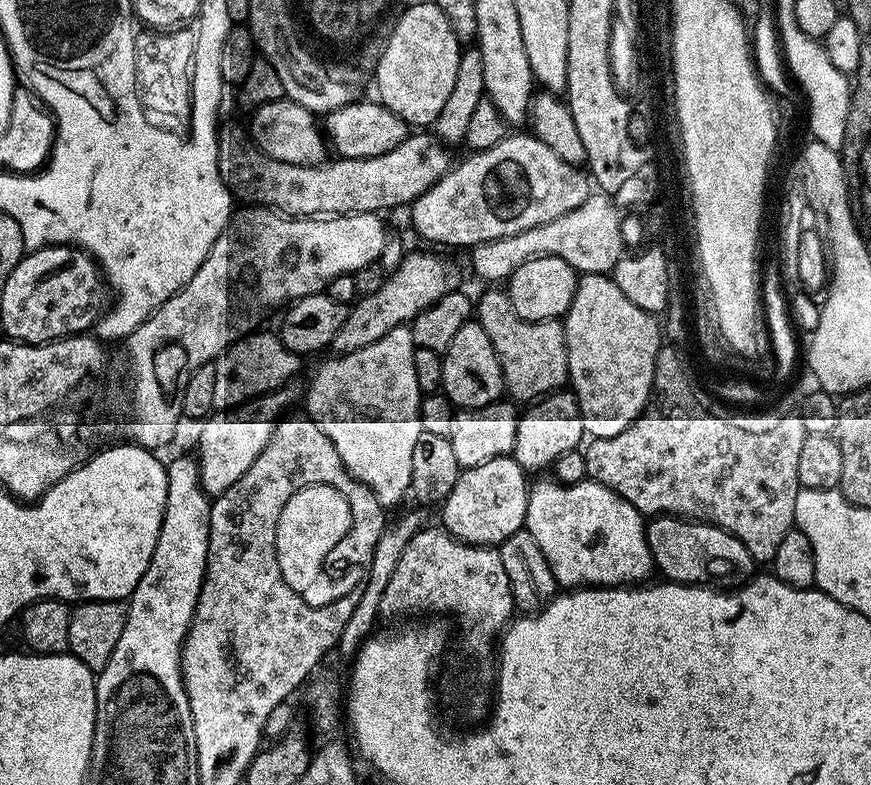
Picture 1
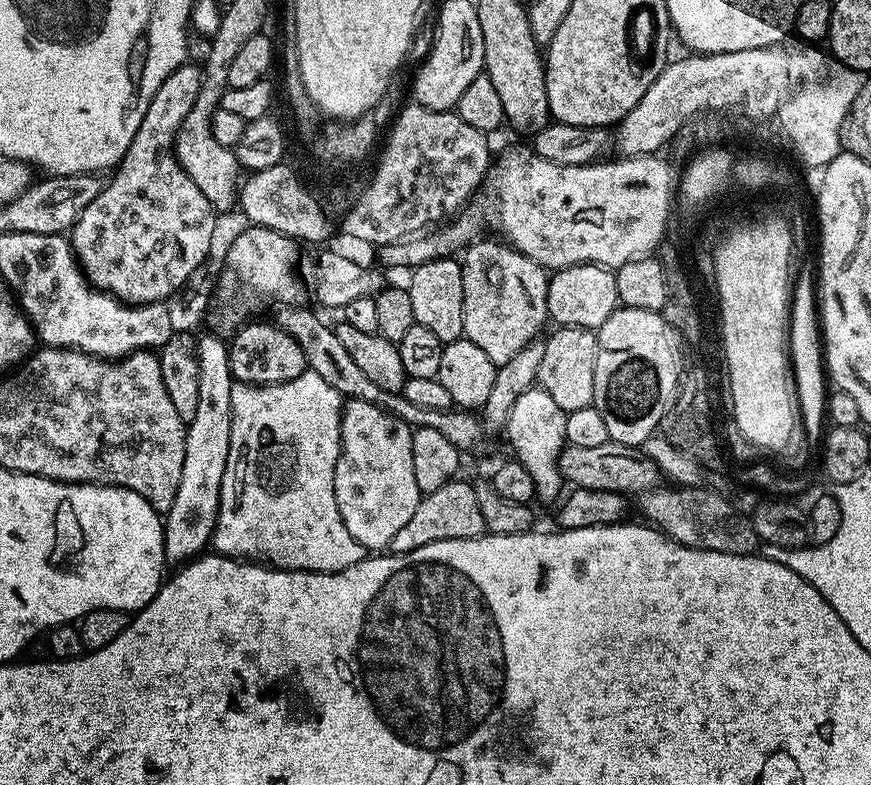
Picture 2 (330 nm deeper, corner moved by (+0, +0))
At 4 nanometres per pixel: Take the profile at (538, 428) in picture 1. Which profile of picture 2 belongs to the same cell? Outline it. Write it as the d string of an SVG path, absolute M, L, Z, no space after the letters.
M556 326L544 340L542 363L538 366L536 384L566 413L592 407L594 398L594 361L598 358L598 338L591 328Z

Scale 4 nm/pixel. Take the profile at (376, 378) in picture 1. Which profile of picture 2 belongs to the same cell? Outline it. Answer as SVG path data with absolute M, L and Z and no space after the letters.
M361 399L345 401L344 413L340 416L340 457L334 470L334 498L338 498L338 514L346 522L346 530L362 542L365 550L384 550L391 545L394 534L414 515L422 493L414 478L413 428L393 412L387 412L376 404Z

